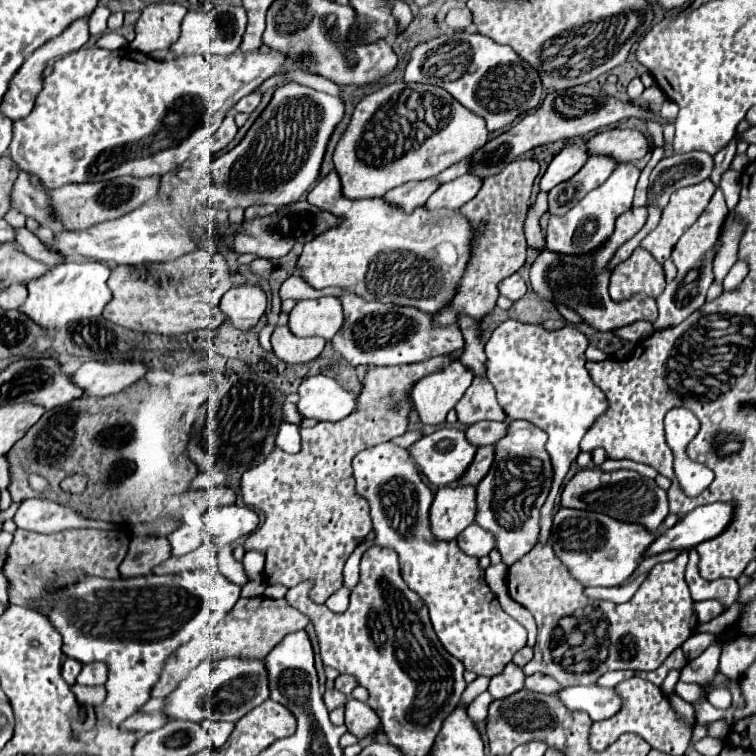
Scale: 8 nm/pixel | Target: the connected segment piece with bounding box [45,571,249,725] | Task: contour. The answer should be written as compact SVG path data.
M183 571L177 575L145 575L115 581L87 577L67 589L49 591L45 597L51 603L49 619L63 635L63 653L81 663L101 661L109 667L109 679L105 683L107 699L97 709L97 723L103 719L109 725L119 725L149 699L151 687L159 681L165 661L175 653L175 649L185 645L197 631L213 629L231 609L247 607L249 598L239 599L239 593L241 587L227 581L221 573L211 575L205 571Z

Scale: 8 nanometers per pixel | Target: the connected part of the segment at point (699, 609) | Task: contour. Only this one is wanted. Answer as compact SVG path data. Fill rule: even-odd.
M699 601L699 603L693 603L693 611L697 615L697 625L703 625L715 619L717 615L721 615L723 607L717 601Z

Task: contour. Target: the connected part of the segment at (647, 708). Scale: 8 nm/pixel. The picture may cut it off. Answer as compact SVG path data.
M632 677L624 680L621 685L617 685L615 691L619 691L619 695L621 695L623 707L611 719L605 719L601 723L593 723L591 735L589 735L589 745L593 751L607 749L623 733L637 733L637 735L643 735L645 741L653 749L659 749L659 751L669 753L669 755L683 755L685 753L689 739L691 739L691 729L685 727L677 719L677 715L673 713L673 709L669 705L667 695L657 685L653 685L653 683L640 677Z

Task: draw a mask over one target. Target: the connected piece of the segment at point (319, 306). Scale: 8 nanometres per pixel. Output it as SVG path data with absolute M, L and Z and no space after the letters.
M337 297L299 301L289 313L289 329L295 337L321 337L331 341L343 325L343 307Z

